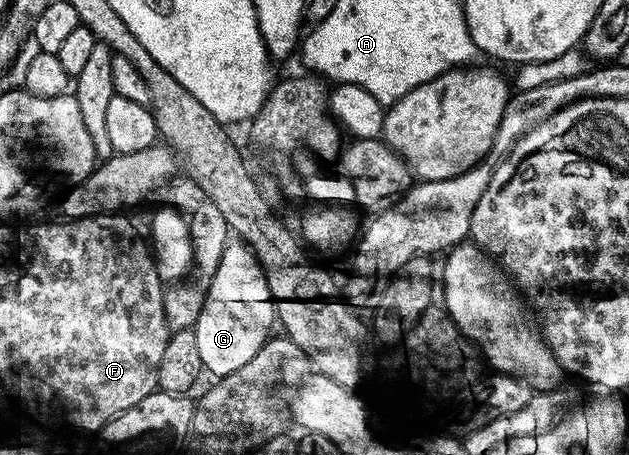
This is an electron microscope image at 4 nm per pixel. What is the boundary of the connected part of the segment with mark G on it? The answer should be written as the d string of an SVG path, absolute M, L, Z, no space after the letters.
M232 234L225 242L220 264L206 290L205 304L193 327L203 369L216 378L240 370L268 340L275 322L275 301L264 271L249 245Z

